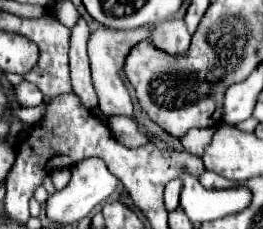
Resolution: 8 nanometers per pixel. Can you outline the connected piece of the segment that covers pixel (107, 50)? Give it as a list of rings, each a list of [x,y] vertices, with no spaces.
[[[102,28],[90,34],[88,40],[88,56],[90,56],[90,70],[92,70],[92,80],[94,88],[98,94],[98,106],[106,116],[134,116],[132,110],[132,98],[120,78],[120,70],[124,66],[125,59],[130,52],[130,48],[142,40],[148,40],[152,28],[136,28],[136,30],[110,30]]]

